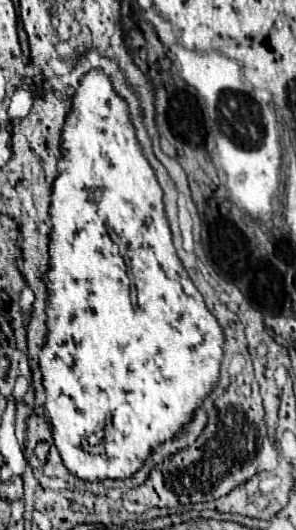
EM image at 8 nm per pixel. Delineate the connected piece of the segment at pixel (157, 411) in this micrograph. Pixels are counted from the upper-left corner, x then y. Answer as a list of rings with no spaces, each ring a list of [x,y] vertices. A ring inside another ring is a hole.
[[[91,71],[81,81],[79,93],[75,93],[73,109],[67,115],[65,129],[63,129],[63,161],[59,177],[53,183],[53,203],[51,203],[51,219],[53,219],[53,235],[51,235],[51,271],[47,273],[47,293],[49,293],[49,307],[47,307],[47,327],[49,327],[49,339],[47,347],[43,347],[41,371],[43,371],[43,387],[47,393],[47,415],[53,429],[55,445],[63,457],[65,467],[75,473],[79,479],[87,481],[99,481],[99,479],[125,479],[131,477],[147,457],[147,453],[157,447],[157,443],[171,439],[189,419],[195,407],[201,405],[203,397],[215,387],[219,377],[219,363],[223,357],[223,333],[217,323],[217,319],[207,311],[203,297],[191,283],[187,271],[183,269],[173,241],[171,231],[163,213],[163,193],[155,179],[153,169],[145,161],[141,147],[135,139],[135,129],[129,123],[127,105],[125,101],[111,89],[107,77],[101,71]],[[127,248],[127,257],[131,257],[131,271],[133,271],[133,283],[127,275],[127,265],[123,261],[122,249]],[[111,415],[111,443],[103,445],[103,427],[105,419]]]

